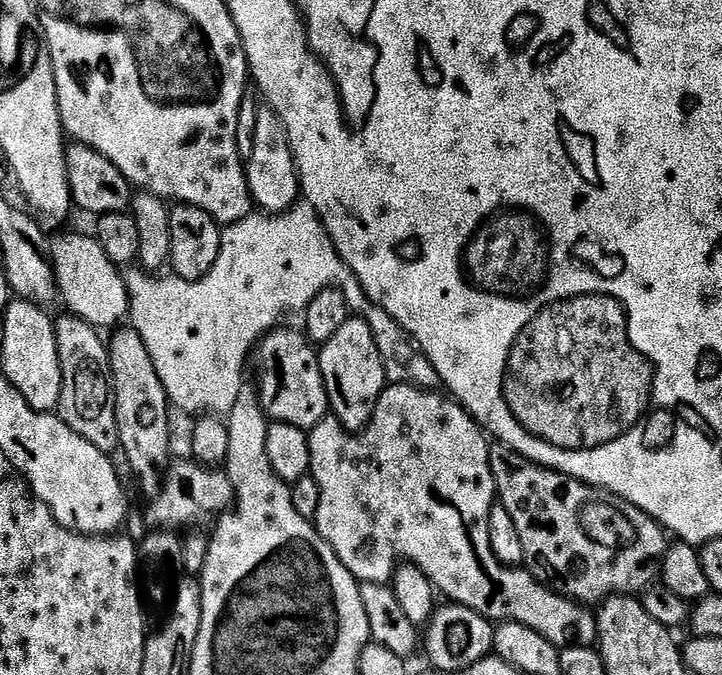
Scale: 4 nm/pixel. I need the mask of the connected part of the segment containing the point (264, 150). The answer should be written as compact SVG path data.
M267 106L256 113L254 150L250 150L250 158L246 161L246 175L252 203L261 213L287 212L301 199L300 176L296 172L296 159L292 156L288 135L275 112Z

